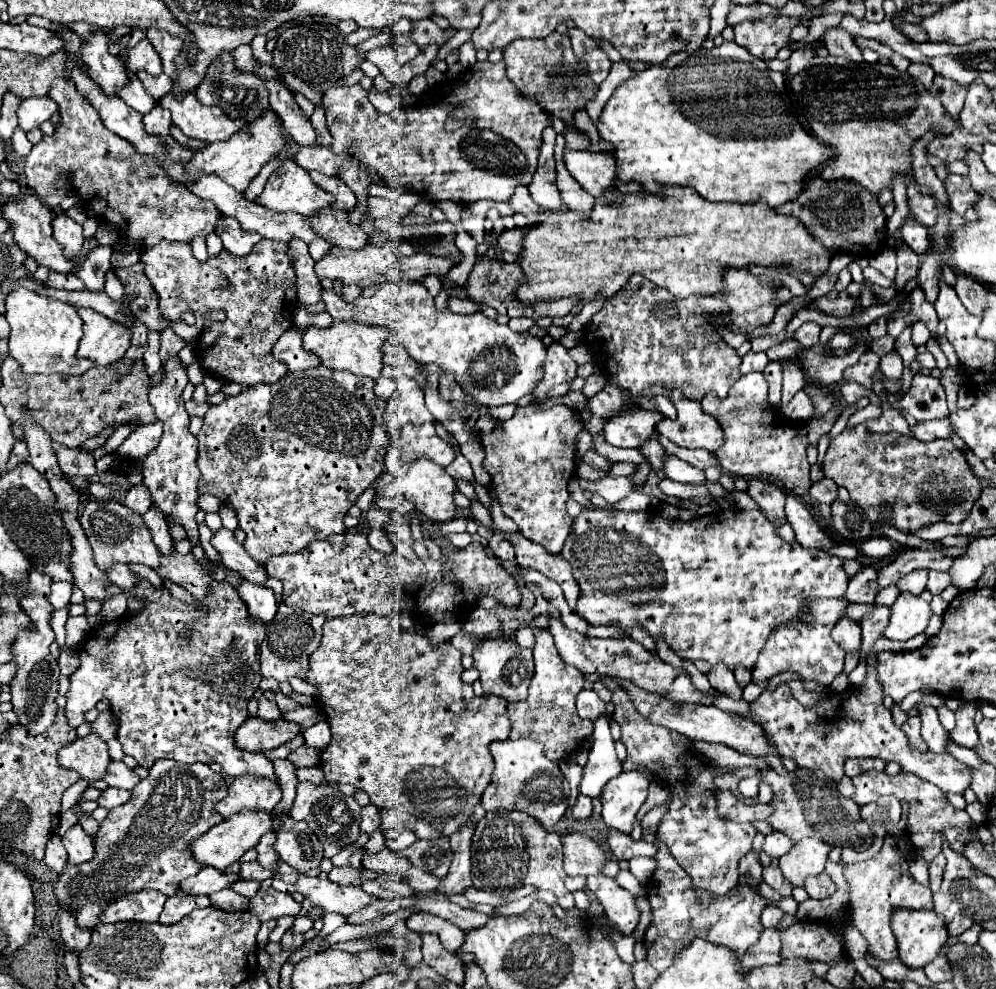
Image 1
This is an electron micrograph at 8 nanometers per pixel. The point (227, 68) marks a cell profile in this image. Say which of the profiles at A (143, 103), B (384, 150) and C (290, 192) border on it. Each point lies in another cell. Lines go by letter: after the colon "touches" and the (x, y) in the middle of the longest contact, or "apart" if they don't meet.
A: apart
B: apart
C: apart

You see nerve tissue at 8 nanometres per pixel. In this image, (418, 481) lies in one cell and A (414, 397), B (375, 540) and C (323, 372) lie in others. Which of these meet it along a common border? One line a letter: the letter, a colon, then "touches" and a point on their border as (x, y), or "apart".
A: touches (424, 457)
B: apart
C: touches (378, 476)

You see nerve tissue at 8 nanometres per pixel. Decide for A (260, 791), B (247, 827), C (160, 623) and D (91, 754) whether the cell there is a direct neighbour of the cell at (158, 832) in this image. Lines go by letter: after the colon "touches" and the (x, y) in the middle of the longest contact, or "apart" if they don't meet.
A: touches (218, 802)
B: touches (198, 838)
C: touches (178, 761)
D: apart

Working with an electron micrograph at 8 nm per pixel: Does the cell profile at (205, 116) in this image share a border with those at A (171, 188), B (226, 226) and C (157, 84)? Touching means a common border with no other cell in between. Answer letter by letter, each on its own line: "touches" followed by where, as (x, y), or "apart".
A: apart
B: apart
C: touches (163, 95)

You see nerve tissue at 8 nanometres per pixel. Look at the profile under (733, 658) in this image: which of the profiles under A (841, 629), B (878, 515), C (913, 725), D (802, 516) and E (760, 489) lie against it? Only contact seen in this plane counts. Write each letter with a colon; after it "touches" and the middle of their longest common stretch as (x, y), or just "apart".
A: apart
B: apart
C: apart
D: touches (809, 548)
E: touches (765, 515)

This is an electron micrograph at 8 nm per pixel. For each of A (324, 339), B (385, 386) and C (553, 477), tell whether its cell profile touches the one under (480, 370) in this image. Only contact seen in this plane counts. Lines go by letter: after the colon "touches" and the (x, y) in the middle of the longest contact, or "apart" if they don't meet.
A: touches (368, 324)
B: apart
C: touches (542, 370)

